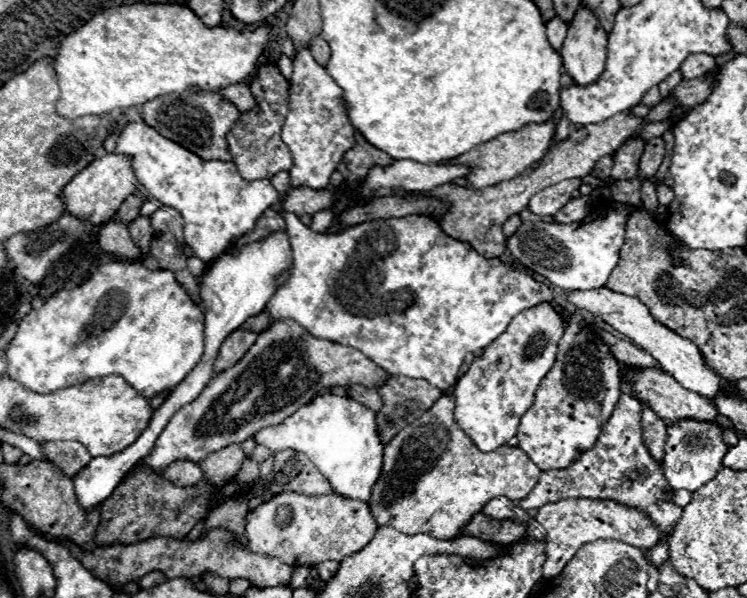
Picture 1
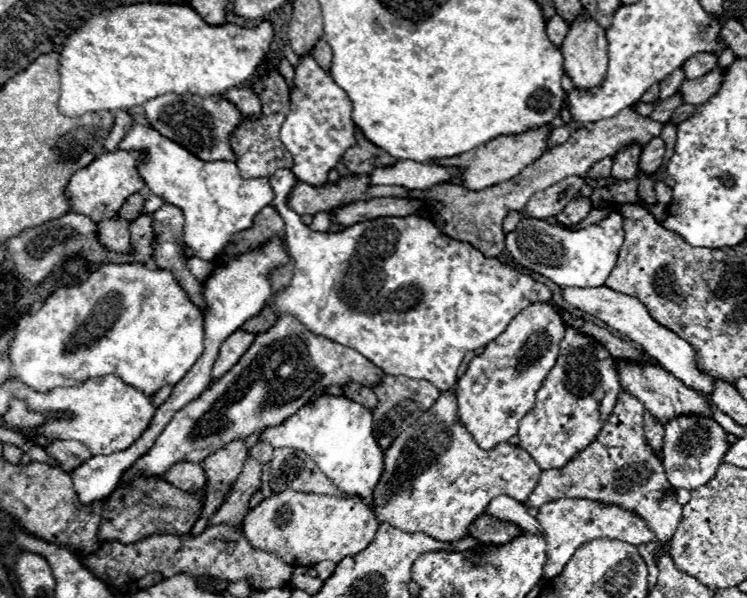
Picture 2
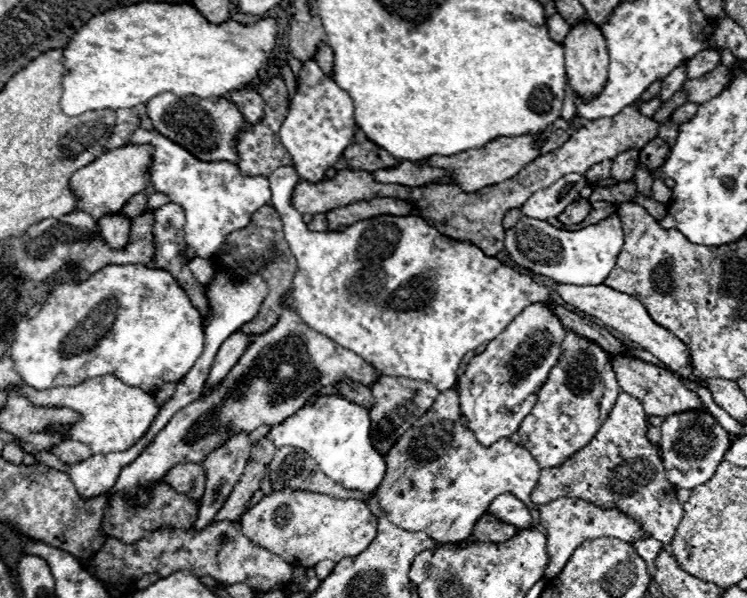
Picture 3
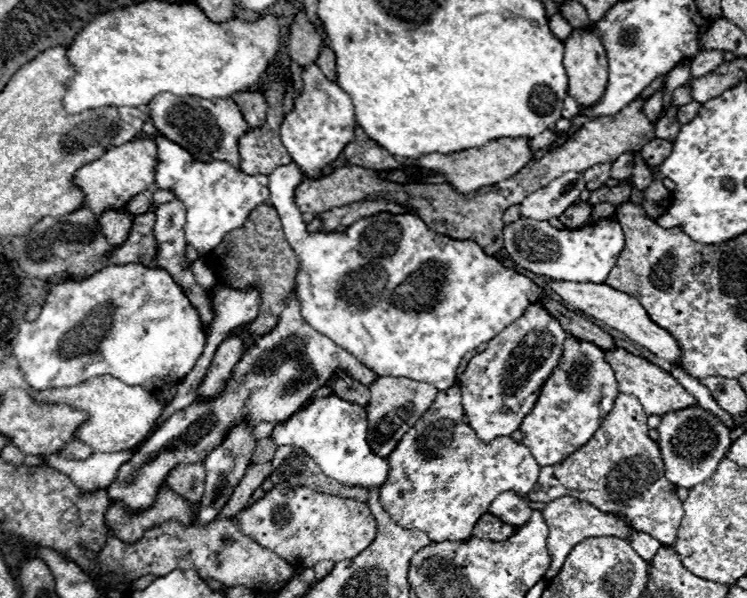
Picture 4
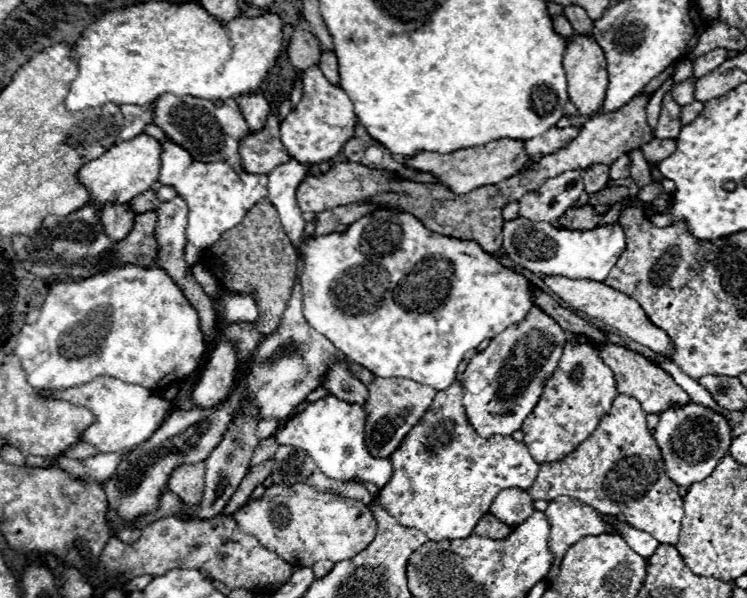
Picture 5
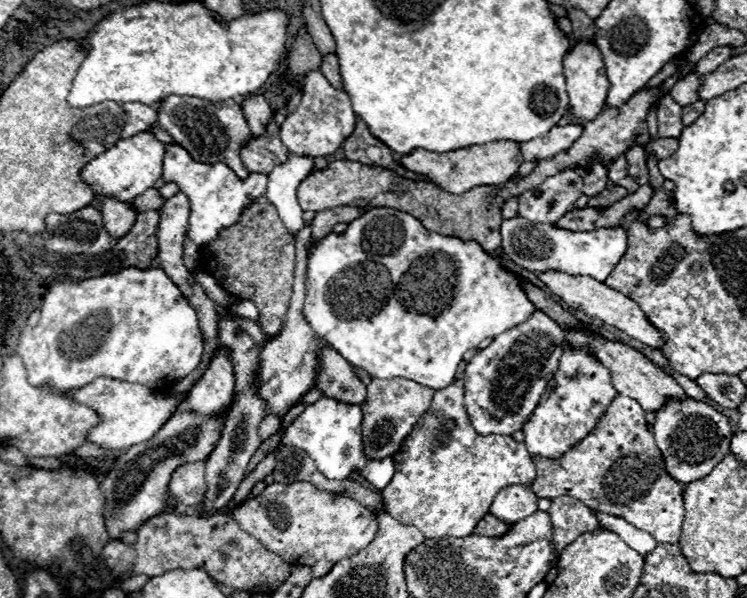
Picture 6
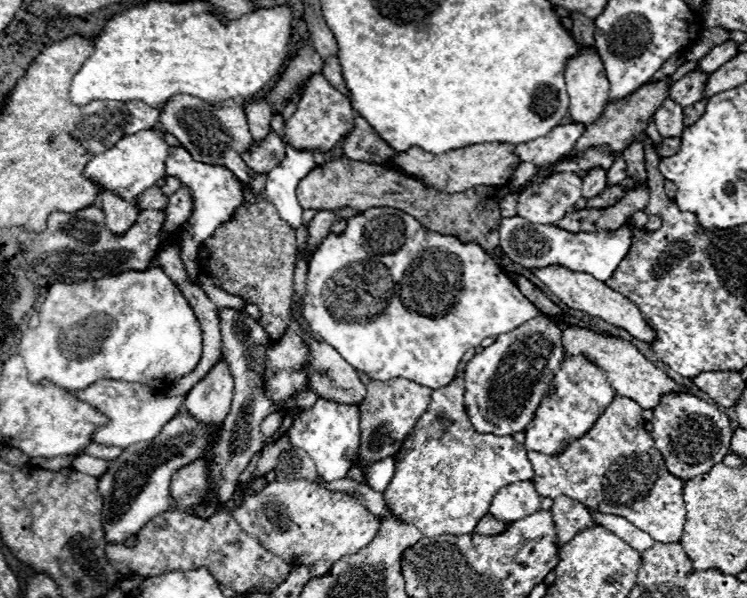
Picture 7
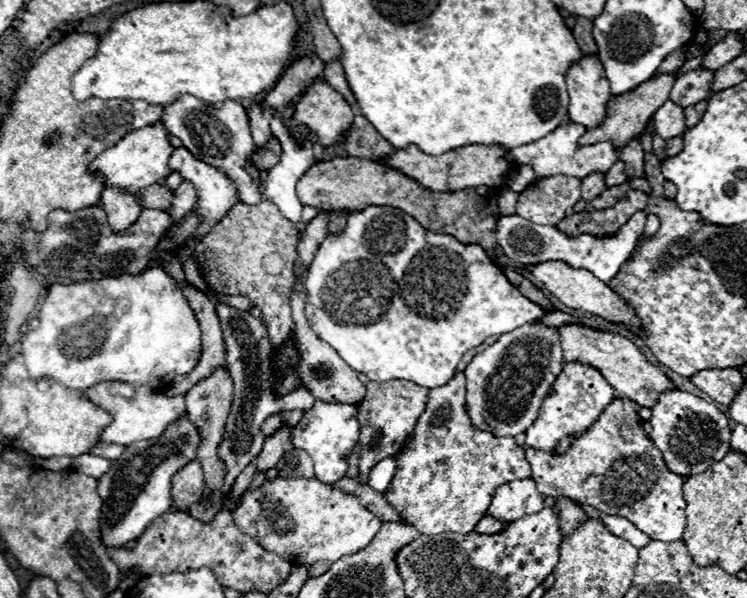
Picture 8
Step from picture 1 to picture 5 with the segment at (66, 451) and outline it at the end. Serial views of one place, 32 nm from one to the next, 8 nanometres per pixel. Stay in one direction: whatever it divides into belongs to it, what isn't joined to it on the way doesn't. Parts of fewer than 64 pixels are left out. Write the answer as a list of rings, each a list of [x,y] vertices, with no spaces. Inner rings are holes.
[[[82,442],[82,444],[72,446],[64,456],[66,458],[74,458],[74,460],[84,460],[84,458],[94,456],[94,454],[98,454],[98,450],[94,450],[94,446],[86,446],[86,442]]]

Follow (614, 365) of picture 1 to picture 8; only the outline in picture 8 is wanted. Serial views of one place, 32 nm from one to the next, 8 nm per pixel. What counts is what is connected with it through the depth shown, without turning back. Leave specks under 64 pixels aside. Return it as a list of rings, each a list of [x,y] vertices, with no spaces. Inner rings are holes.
[[[578,362],[564,364],[564,370],[558,374],[554,386],[550,388],[550,394],[540,406],[538,420],[526,432],[526,446],[550,452],[562,436],[580,434],[586,428],[590,428],[592,422],[596,422],[596,418],[602,414],[602,410],[614,400],[614,396],[614,388],[604,380],[604,376],[596,368]]]

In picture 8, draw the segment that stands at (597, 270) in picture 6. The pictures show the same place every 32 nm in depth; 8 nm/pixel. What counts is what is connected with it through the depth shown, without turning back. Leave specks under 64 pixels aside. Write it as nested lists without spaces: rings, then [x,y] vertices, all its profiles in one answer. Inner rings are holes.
[[[512,214],[512,216],[498,218],[496,238],[508,258],[512,258],[520,264],[526,264],[526,266],[544,262],[544,260],[564,260],[570,266],[592,272],[602,282],[610,282],[616,276],[616,238],[618,238],[618,234],[614,234],[610,238],[600,238],[600,236],[590,236],[590,234],[580,234],[576,238],[568,238],[566,234],[556,232],[556,228],[552,228],[552,226],[534,226],[532,222],[526,222],[524,218],[518,218],[516,214]]]

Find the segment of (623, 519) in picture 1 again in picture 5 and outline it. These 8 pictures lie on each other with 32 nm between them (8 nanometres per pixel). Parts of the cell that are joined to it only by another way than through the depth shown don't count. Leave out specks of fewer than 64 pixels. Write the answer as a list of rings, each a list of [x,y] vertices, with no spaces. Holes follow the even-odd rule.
[[[554,498],[546,510],[550,522],[550,550],[554,554],[554,566],[546,580],[554,580],[560,570],[560,560],[564,552],[586,534],[614,532],[596,510],[576,498]]]

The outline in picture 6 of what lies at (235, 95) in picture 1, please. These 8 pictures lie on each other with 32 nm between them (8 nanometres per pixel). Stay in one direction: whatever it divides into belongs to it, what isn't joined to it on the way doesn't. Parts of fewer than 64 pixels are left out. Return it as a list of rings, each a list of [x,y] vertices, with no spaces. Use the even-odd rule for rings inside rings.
[[[252,96],[248,100],[242,102],[242,112],[246,116],[246,122],[252,130],[252,136],[262,136],[270,118],[272,118],[272,108],[270,104],[264,100],[264,96]]]

